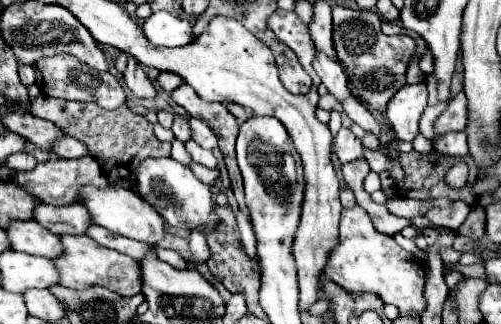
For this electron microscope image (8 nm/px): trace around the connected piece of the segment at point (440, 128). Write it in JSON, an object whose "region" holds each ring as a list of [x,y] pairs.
{"region":[[[459,92],[449,102],[445,112],[437,118],[435,134],[445,134],[445,132],[453,132],[453,130],[465,130],[465,126],[467,126],[467,98],[465,98],[463,92]]]}

